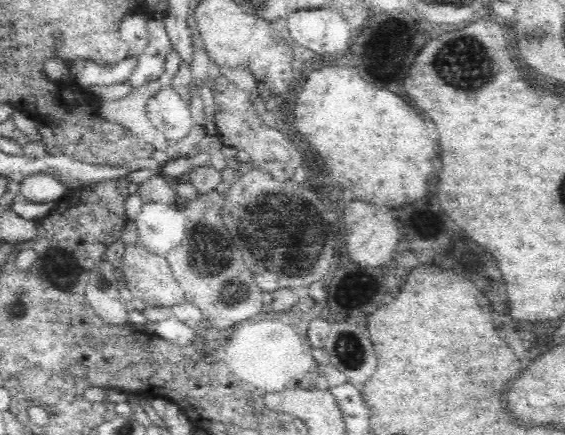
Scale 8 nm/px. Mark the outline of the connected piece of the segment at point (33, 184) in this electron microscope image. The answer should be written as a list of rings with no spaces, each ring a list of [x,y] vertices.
[[[45,172],[27,175],[20,182],[20,193],[33,202],[57,200],[69,192],[69,187],[57,177]]]

